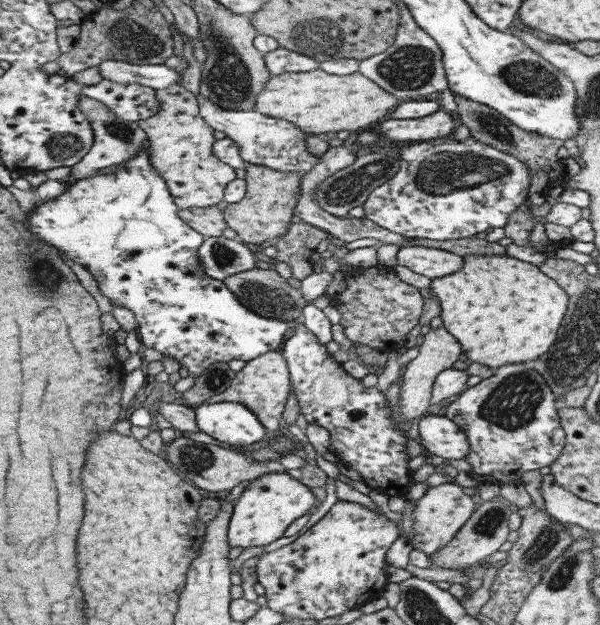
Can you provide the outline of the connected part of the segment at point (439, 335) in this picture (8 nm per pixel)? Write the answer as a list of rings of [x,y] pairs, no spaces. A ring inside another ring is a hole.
[[[443,325],[439,328],[431,329],[425,336],[419,348],[419,354],[408,362],[403,374],[402,383],[399,386],[399,412],[397,421],[401,426],[409,422],[418,422],[423,416],[427,415],[427,410],[431,406],[433,390],[438,376],[447,369],[453,368],[455,360],[459,360],[463,354],[463,346],[457,342],[453,334],[449,334]],[[404,423],[404,424],[403,424]]]

